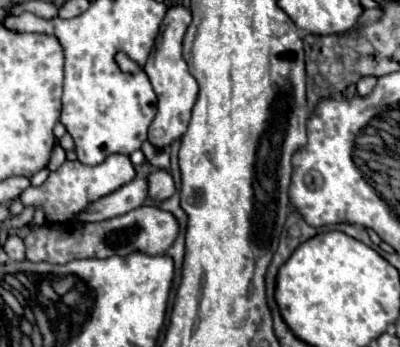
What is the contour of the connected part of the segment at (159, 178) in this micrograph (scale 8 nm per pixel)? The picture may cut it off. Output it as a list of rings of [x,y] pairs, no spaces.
[[[152,170],[148,176],[148,196],[152,200],[164,202],[174,194],[174,180],[166,170]]]

